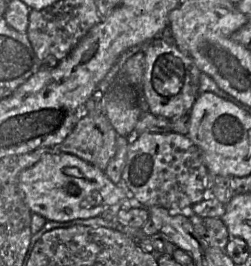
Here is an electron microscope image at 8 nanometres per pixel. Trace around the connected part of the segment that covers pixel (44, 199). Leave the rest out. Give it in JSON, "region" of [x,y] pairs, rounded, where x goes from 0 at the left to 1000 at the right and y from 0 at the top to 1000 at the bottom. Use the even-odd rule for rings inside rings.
{"region":[[[271,575],[171,583],[135,624],[80,647],[72,711],[120,793],[187,831],[355,823],[398,812],[442,774],[522,778],[486,684],[454,692],[410,643]]]}

